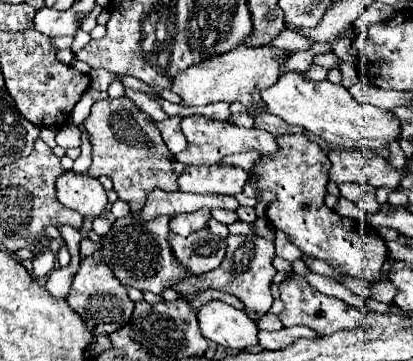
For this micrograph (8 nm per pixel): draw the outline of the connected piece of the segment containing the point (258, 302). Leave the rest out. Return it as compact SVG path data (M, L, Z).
M228 236L228 250L226 250L226 256L220 264L220 268L212 270L212 272L206 272L198 278L192 278L190 282L182 282L178 284L174 290L176 292L200 292L200 290L206 290L206 288L218 288L218 290L224 290L224 292L230 292L234 294L236 298L240 298L244 302L246 308L250 310L256 310L256 312L268 312L268 308L272 306L274 298L270 294L270 284L272 284L272 278L276 274L276 268L272 266L272 258L274 258L274 242L270 240L264 240L264 238L258 238L258 236Z

